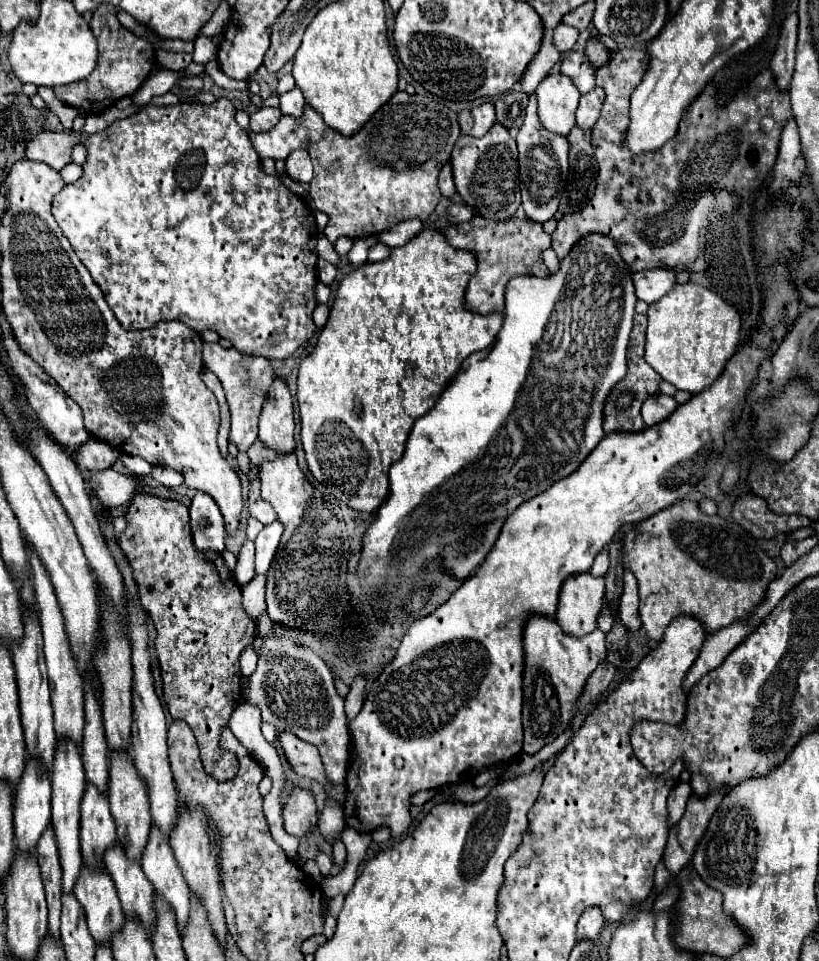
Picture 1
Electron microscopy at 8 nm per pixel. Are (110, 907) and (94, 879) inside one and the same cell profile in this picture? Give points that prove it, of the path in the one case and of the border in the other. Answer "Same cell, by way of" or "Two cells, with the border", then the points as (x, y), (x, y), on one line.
Same cell, by way of (102, 893)

